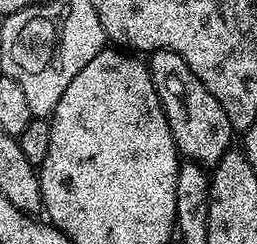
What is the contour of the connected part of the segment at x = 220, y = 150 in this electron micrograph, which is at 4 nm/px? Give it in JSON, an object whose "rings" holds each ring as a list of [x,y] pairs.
{"rings":[[[157,50],[150,55],[149,69],[153,88],[159,97],[159,105],[171,125],[173,140],[180,155],[184,159],[197,162],[204,168],[213,168],[232,149],[233,131],[229,124],[229,116],[225,116],[225,108],[201,84],[201,80],[172,50]]]}

